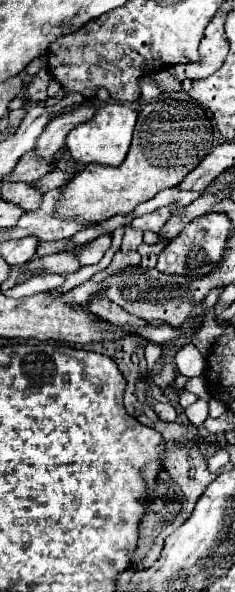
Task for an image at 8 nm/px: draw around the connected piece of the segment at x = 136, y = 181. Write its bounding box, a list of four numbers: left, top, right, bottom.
[54,99,212,225]

